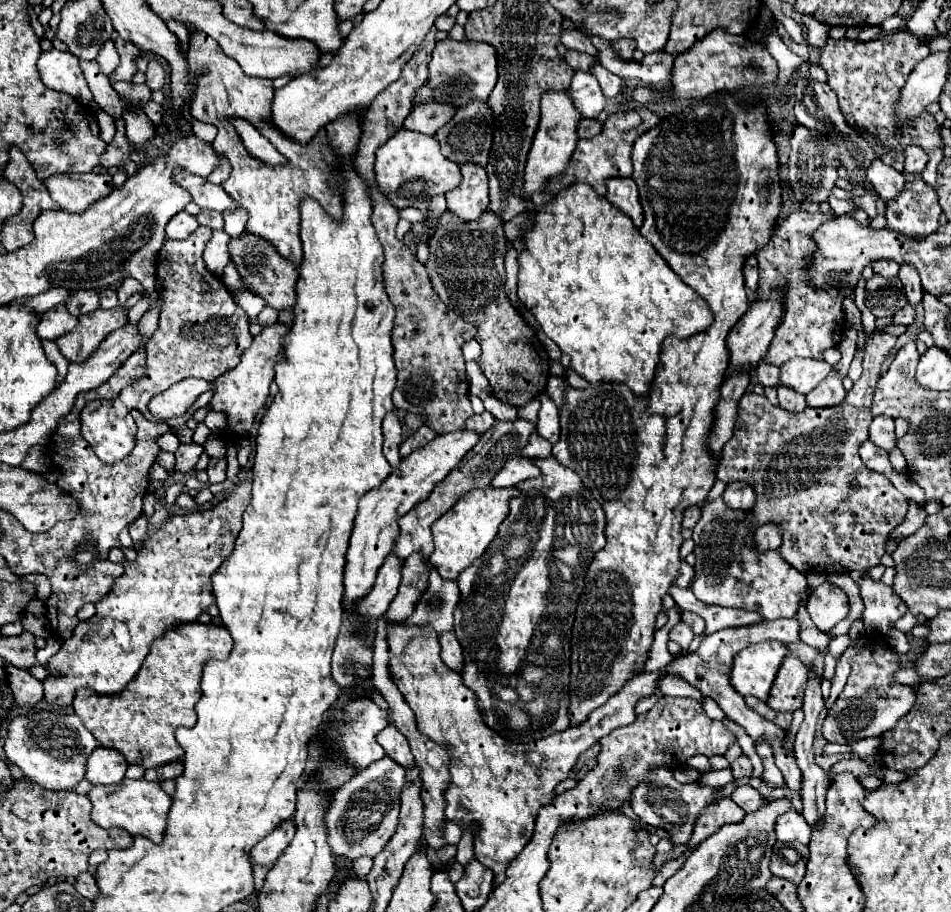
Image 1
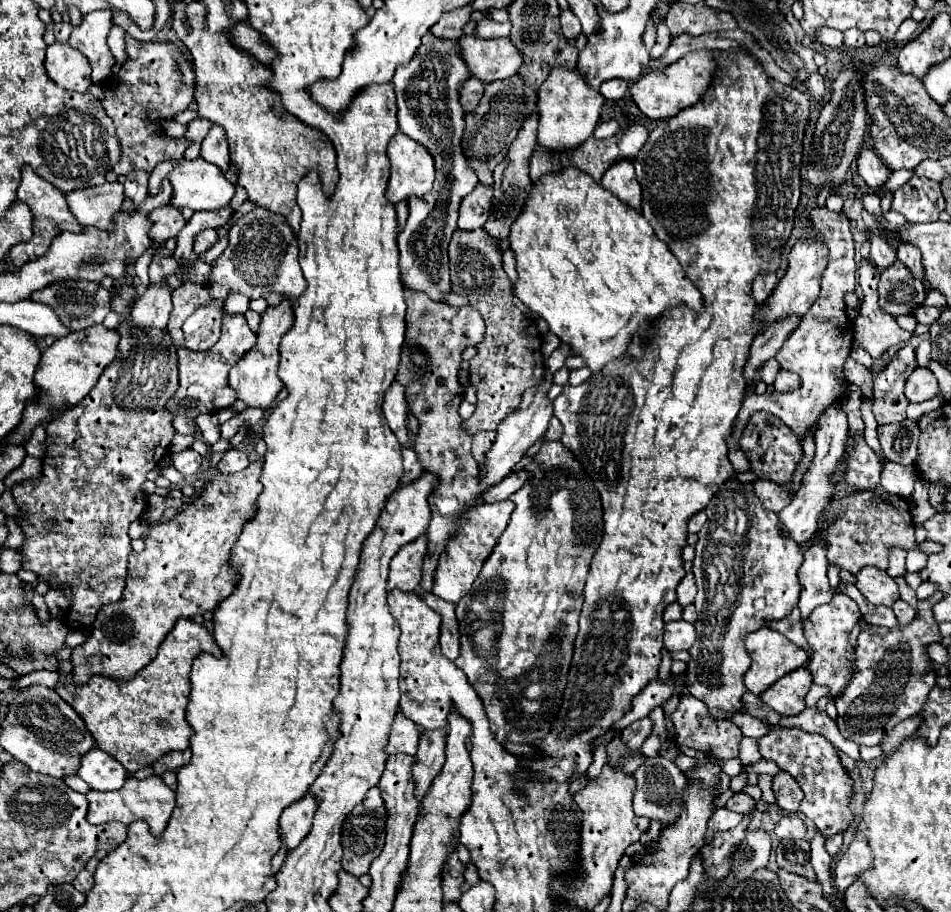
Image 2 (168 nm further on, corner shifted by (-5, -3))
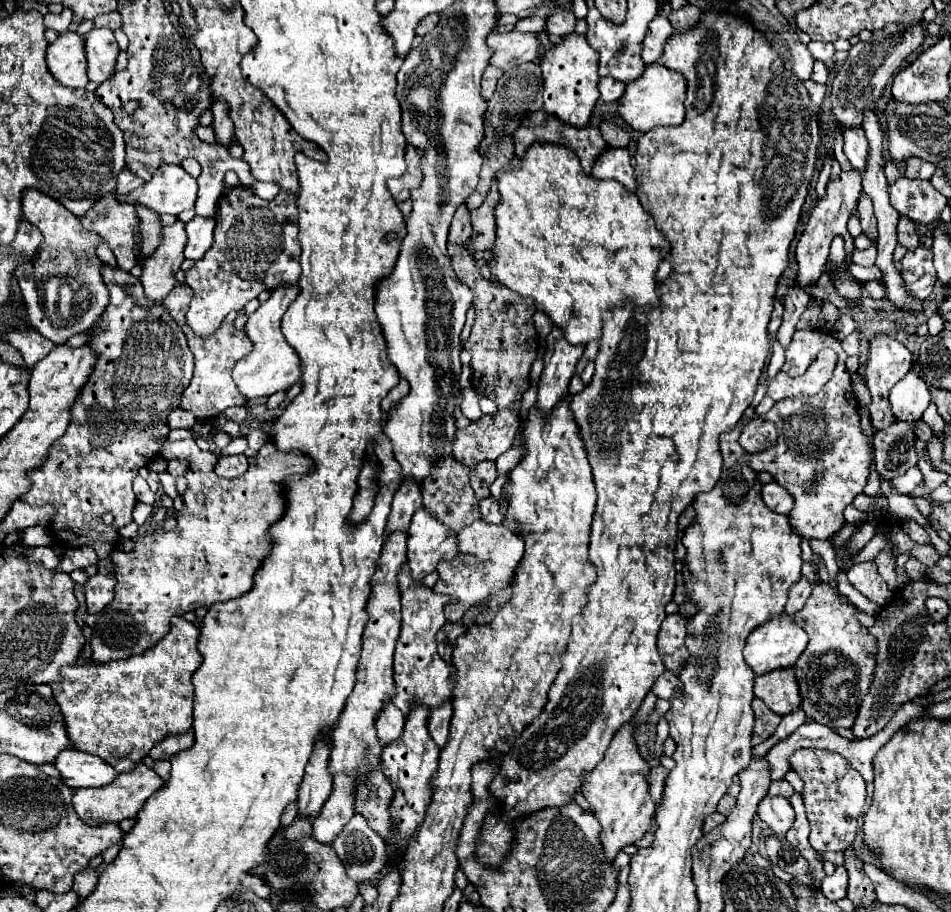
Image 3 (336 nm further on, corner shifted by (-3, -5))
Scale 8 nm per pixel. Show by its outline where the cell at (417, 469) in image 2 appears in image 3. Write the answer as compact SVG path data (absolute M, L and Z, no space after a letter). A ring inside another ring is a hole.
M403 482L393 498L393 508L391 508L391 514L387 520L385 536L391 536L395 532L407 532L413 512L419 510L421 506L423 504L421 504L419 486L415 486L413 482Z

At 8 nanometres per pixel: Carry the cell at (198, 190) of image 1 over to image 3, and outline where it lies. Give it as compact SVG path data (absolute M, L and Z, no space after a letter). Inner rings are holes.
M171 164L161 166L149 182L131 190L129 194L115 192L115 200L121 204L125 204L125 202L133 204L133 206L141 204L141 206L145 206L157 214L173 214L173 216L181 214L183 210L191 210L195 204L195 198L197 198L197 180L191 178L181 166L171 166Z

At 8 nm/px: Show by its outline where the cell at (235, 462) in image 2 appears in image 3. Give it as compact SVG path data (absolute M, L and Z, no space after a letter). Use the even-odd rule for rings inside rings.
M237 454L237 456L221 456L215 466L215 472L221 478L237 478L245 474L247 468L249 468L247 458L243 454Z

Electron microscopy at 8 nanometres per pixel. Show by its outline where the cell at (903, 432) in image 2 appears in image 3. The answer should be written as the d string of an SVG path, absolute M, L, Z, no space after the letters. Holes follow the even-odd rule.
M895 422L891 430L879 430L875 434L875 470L879 478L893 480L905 474L911 466L917 466L917 452L913 448L913 422Z

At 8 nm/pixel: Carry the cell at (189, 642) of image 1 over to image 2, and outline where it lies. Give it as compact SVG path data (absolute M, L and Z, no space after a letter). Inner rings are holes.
M179 618L173 626L173 632L167 634L159 644L155 660L145 666L133 680L119 682L95 676L83 684L83 688L59 684L55 686L55 692L85 720L97 742L97 748L109 752L125 766L129 774L133 774L139 768L151 766L155 760L173 750L183 752L189 748L193 730L185 712L191 700L191 664L199 652L223 656L221 648L215 644L213 632L193 620Z

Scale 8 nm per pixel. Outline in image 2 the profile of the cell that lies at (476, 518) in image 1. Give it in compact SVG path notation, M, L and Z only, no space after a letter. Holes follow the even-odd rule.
M503 500L503 502L493 502L493 504L477 504L475 508L471 508L471 512L467 512L467 524L463 524L463 528L459 528L459 532L455 532L455 536L451 536L445 552L441 552L441 556L439 556L433 594L455 604L471 590L471 584L477 578L483 562L487 560L487 556L491 554L499 536L507 528L513 508L515 508L515 504L511 500Z

